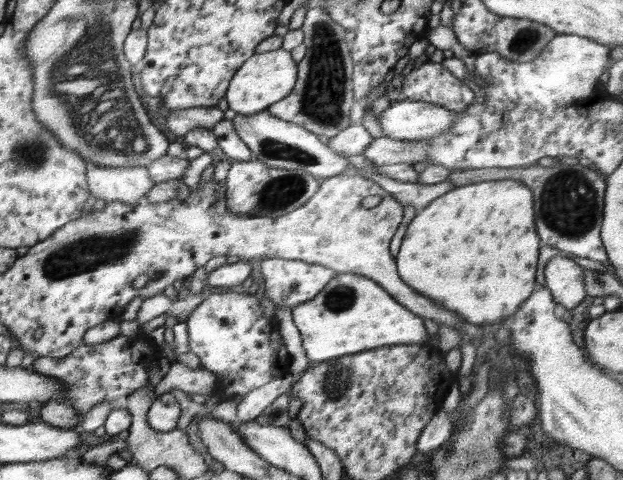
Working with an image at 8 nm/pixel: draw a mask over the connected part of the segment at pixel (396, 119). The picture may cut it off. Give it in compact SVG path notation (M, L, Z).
M401 98L391 102L377 117L383 137L395 140L426 140L452 128L458 113L430 102Z

